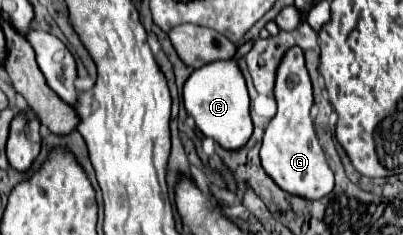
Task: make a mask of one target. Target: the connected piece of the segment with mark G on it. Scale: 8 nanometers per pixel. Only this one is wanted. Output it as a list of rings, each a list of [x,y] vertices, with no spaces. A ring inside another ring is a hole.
[[[292,46],[288,54],[284,54],[278,70],[276,70],[276,84],[274,96],[278,102],[278,112],[270,120],[264,130],[260,160],[266,174],[286,192],[302,196],[306,200],[318,200],[332,192],[334,188],[334,174],[324,158],[324,150],[318,144],[314,126],[312,126],[312,84],[304,64],[304,52],[298,46]]]

